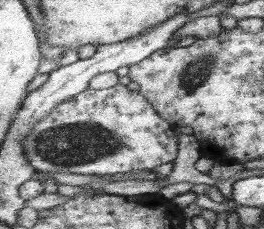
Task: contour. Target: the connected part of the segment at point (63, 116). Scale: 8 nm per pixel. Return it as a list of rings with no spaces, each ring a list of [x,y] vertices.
[[[115,85],[108,89],[92,89],[71,97],[54,107],[46,118],[36,124],[28,138],[24,138],[24,153],[29,162],[44,173],[71,173],[78,175],[107,176],[117,173],[141,172],[172,163],[178,157],[178,137],[175,125],[161,117],[154,106],[139,90],[131,91],[125,85]]]

